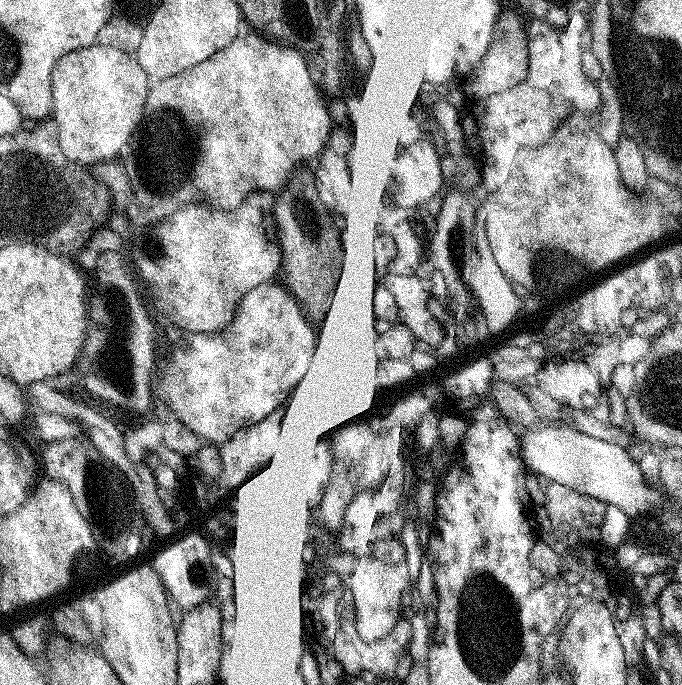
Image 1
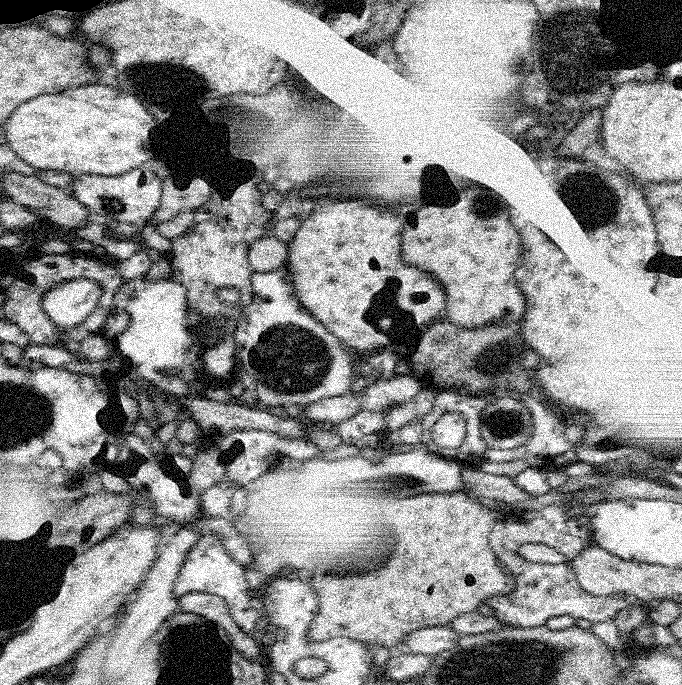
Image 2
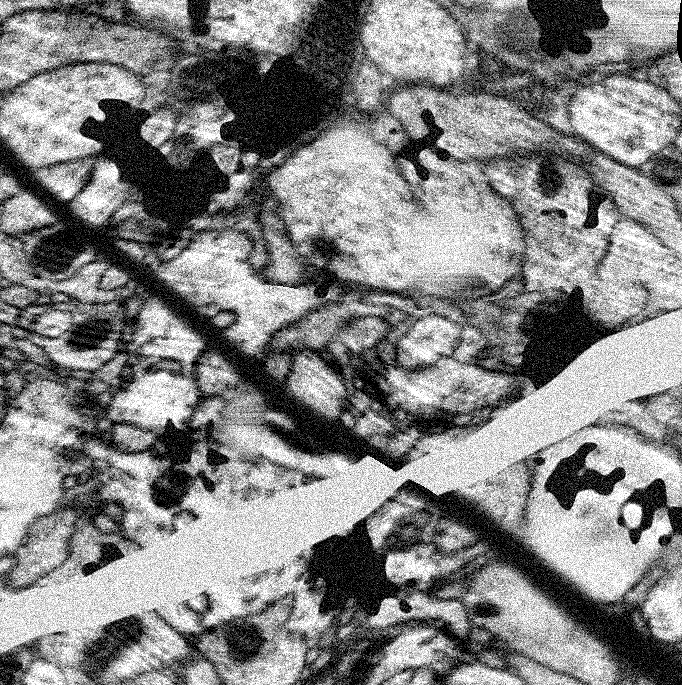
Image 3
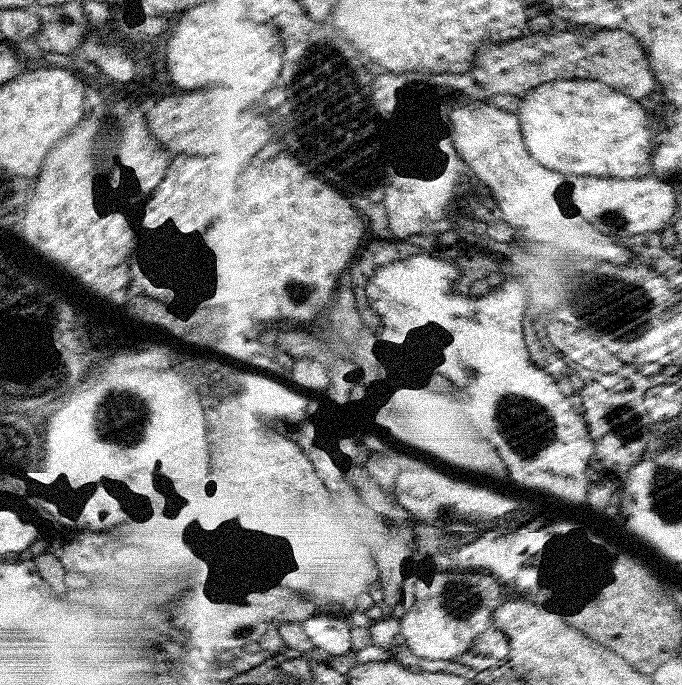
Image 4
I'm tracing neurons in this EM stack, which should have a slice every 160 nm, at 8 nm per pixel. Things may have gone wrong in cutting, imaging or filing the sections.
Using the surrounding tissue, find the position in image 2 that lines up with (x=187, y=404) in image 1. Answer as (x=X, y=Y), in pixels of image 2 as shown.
(x=321, y=232)

